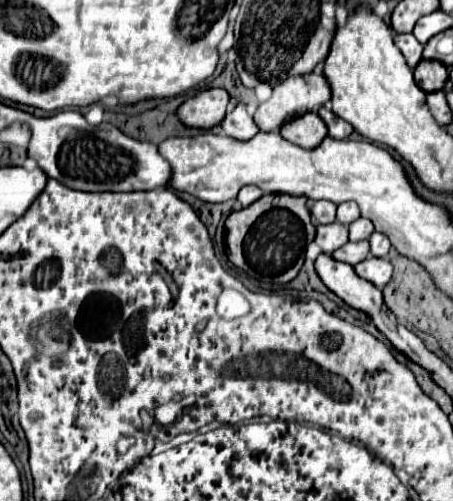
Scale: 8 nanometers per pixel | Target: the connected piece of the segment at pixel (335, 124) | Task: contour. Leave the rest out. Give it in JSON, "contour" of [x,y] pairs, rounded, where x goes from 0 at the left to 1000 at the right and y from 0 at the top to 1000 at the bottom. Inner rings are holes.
{"contour":[[[711,212],[711,216],[702,220],[702,228],[706,228],[706,236],[720,244],[720,251],[724,251],[724,271],[733,271],[733,275],[742,275],[742,279],[759,279],[759,275],[768,275],[768,271],[781,263],[781,255],[777,255],[764,240],[746,236],[724,212]]]}

